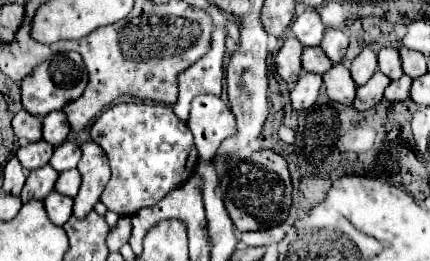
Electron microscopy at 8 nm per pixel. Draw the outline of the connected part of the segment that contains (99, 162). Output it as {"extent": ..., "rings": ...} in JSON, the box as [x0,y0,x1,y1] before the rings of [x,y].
{"extent":[74,142,110,218],"rings":[[[84,142],[82,160],[78,162],[78,172],[82,174],[82,186],[74,198],[74,216],[82,218],[100,200],[100,194],[110,178],[110,164],[104,150],[96,142]]]}

